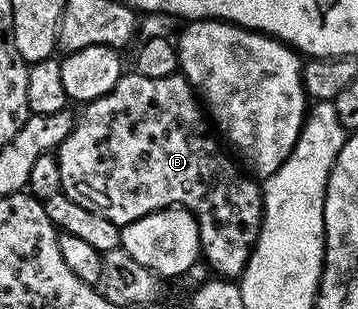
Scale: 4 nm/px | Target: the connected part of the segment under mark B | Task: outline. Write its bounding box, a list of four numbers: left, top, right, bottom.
[55,74,263,277]

